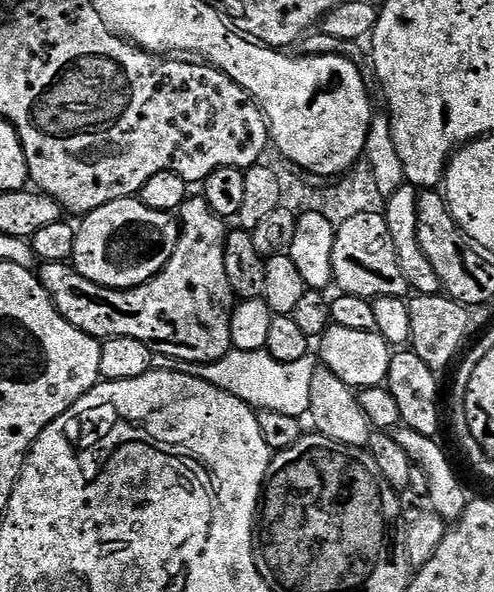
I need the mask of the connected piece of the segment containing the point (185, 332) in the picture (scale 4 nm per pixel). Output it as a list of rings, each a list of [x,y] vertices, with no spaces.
[[[204,197],[187,198],[180,208],[180,230],[178,244],[172,257],[158,275],[153,275],[139,287],[101,287],[88,281],[75,268],[65,263],[45,263],[38,271],[57,311],[66,321],[76,325],[96,340],[112,338],[135,338],[160,354],[178,358],[181,362],[210,363],[224,357],[230,346],[230,312],[232,292],[228,285],[228,273],[224,273],[224,249],[228,234],[227,220],[222,219],[208,205]]]

